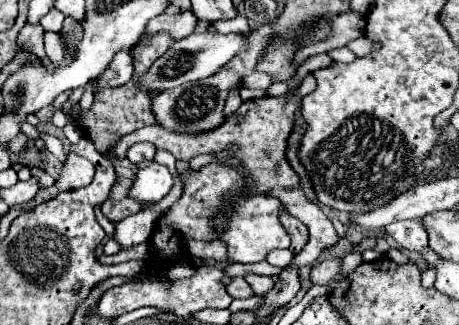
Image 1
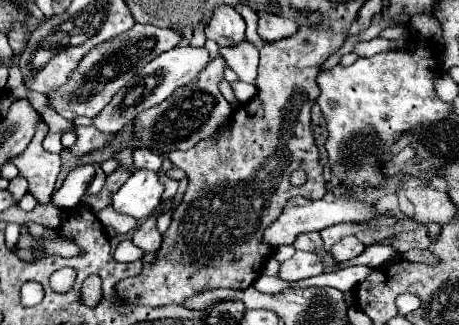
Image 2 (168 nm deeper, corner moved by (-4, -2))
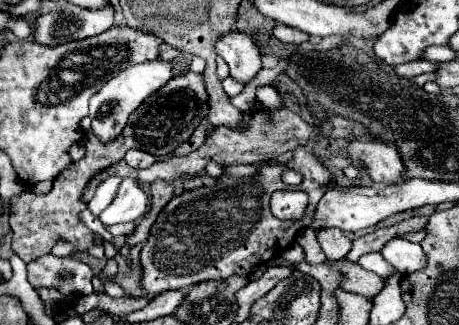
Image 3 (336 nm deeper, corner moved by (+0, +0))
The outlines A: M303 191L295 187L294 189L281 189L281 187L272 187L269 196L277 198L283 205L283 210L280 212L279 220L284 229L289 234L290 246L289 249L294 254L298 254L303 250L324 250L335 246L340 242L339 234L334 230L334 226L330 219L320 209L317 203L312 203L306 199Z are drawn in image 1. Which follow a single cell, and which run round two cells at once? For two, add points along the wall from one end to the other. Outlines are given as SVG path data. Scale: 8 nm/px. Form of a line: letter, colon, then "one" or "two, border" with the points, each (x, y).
A: two, border (283, 209), (297, 217), (307, 228), (308, 236), (304, 247)

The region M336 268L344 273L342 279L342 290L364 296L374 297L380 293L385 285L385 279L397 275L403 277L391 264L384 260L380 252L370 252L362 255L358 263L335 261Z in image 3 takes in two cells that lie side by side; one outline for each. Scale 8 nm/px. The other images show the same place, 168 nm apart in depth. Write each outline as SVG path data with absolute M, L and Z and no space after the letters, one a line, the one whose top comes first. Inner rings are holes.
M370 252L369 254L362 255L358 260L358 266L364 268L364 270L373 272L373 274L378 274L378 276L383 277L384 280L395 274L399 278L403 277L401 272L398 272L398 270L384 260L380 252Z
M344 259L335 261L336 268L344 273L342 279L342 290L364 296L374 297L380 293L385 285L383 277L373 274L369 270L360 268L358 263L344 261Z

